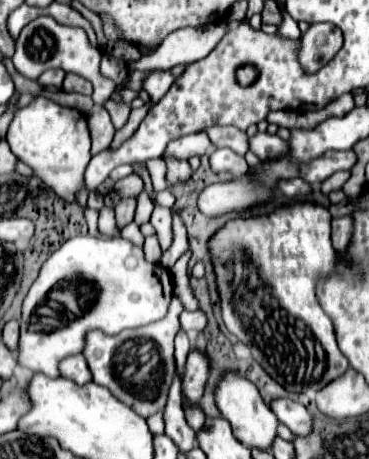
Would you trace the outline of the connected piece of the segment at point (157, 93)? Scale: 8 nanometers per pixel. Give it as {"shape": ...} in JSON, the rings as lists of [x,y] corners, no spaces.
{"shape":[[[153,73],[153,75],[149,75],[147,79],[145,79],[145,85],[143,85],[143,89],[151,95],[151,103],[147,103],[147,109],[153,105],[153,103],[157,103],[157,99],[161,99],[167,91],[169,91],[169,87],[171,87],[171,83],[175,81],[175,77],[171,75],[171,73]]]}

